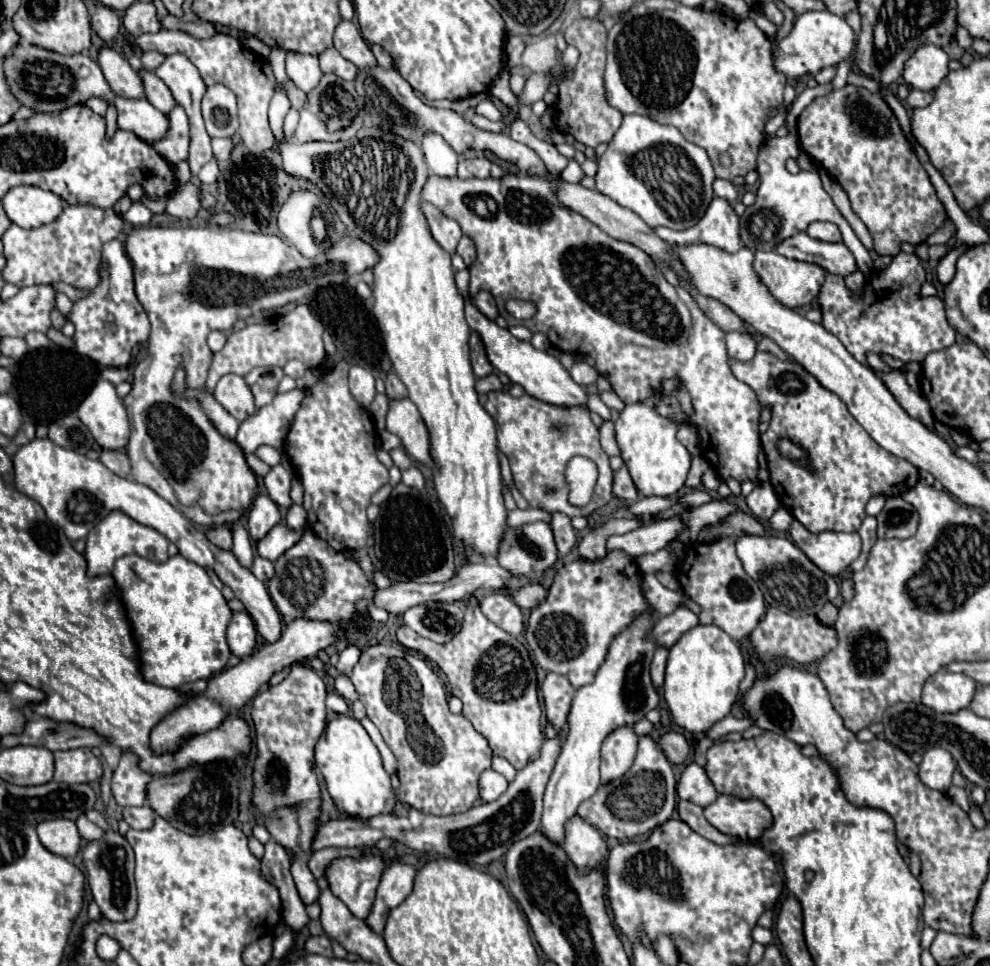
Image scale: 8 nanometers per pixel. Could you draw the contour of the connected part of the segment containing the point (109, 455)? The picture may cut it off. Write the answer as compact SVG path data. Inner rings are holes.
M102 451L102 455L100 455L100 461L108 467L108 469L112 469L116 475L120 475L120 477L130 477L130 461L128 461L128 455L126 455L126 451Z

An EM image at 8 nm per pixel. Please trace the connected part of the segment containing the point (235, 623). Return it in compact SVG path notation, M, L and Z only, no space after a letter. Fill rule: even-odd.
M246 611L232 613L232 619L226 629L226 639L230 645L230 651L238 657L246 657L256 647L256 627L254 621Z

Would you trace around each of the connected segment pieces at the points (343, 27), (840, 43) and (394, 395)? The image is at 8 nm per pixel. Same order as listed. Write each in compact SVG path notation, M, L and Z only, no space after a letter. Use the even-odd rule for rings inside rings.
M342 21L336 31L334 31L334 47L336 51L352 61L358 69L366 69L366 67L374 67L378 65L368 43L362 39L360 29L354 21Z
M808 11L796 19L790 35L774 45L774 67L788 79L796 79L806 73L814 75L824 67L834 67L848 59L854 45L856 35L842 17L832 15L830 11Z
M388 373L388 377L386 377L386 397L388 399L406 399L406 387L398 379L396 373Z

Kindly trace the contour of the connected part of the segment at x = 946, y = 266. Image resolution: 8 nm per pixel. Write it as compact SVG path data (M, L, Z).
M962 247L962 249L952 249L942 261L940 261L940 265L938 265L938 281L940 281L940 285L948 285L950 281L952 281L952 275L954 275L954 271L956 271L956 259L962 255L962 251L964 251L966 247Z

